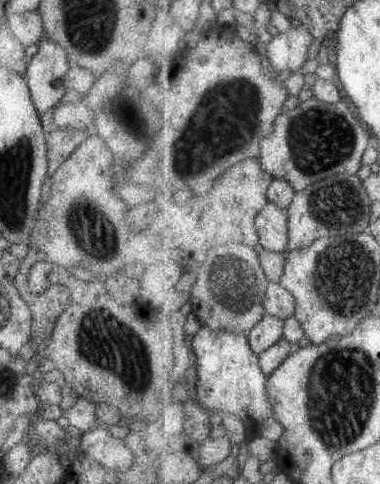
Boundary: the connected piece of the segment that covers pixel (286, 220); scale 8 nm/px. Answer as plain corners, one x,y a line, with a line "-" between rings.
269,202
256,221
262,245
267,250
287,252
290,244
290,217
288,210

